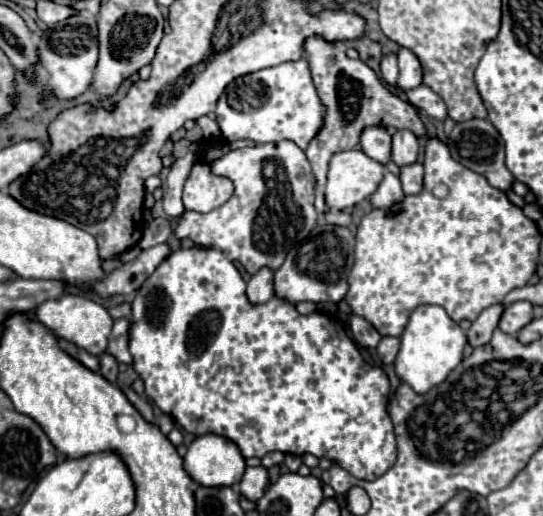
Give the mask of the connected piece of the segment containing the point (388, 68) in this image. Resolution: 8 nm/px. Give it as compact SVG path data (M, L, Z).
M386 55L386 57L382 59L382 65L380 65L380 69L382 69L382 79L384 79L384 83L386 83L386 85L390 85L392 89L400 91L400 89L398 89L398 83L396 83L396 79L398 79L396 55Z

